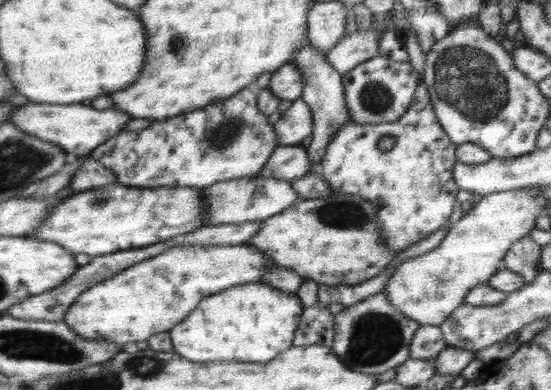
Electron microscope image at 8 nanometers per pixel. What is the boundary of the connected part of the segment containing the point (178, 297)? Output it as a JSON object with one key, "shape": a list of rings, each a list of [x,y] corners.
{"shape":[[[246,243],[226,246],[210,246],[210,244],[174,246],[84,291],[72,303],[62,321],[83,339],[106,340],[123,346],[128,343],[136,344],[148,340],[152,335],[169,331],[176,324],[181,323],[205,297],[238,285],[260,283],[274,267],[278,267],[278,264],[272,260],[272,257],[256,246],[246,246]]]}

